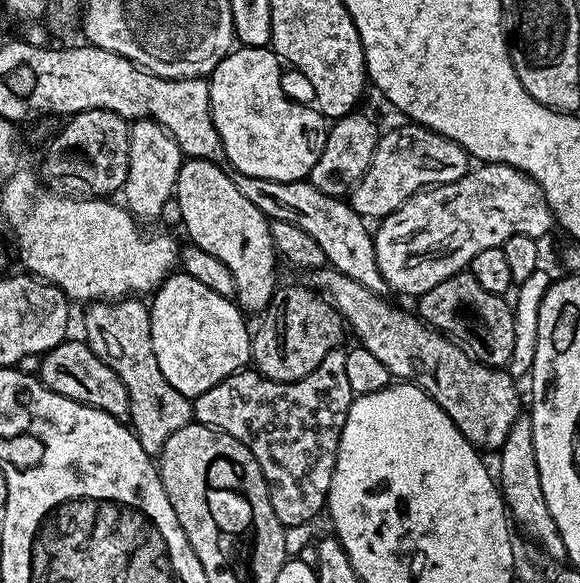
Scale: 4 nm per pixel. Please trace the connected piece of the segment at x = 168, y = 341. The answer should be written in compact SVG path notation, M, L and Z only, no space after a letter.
M182 270L173 271L160 283L159 288L156 289L150 300L150 338L154 342L154 358L158 358L158 366L162 370L162 378L166 378L166 382L170 382L170 386L174 386L174 390L178 390L178 394L195 398L206 394L206 390L218 386L218 382L222 382L226 377L247 369L252 359L252 332L250 331L250 324L248 328L248 324L244 319L246 319L245 313L229 297L222 294L214 294L214 290L210 290L207 286L202 286L202 282L190 278L190 274L186 274Z

